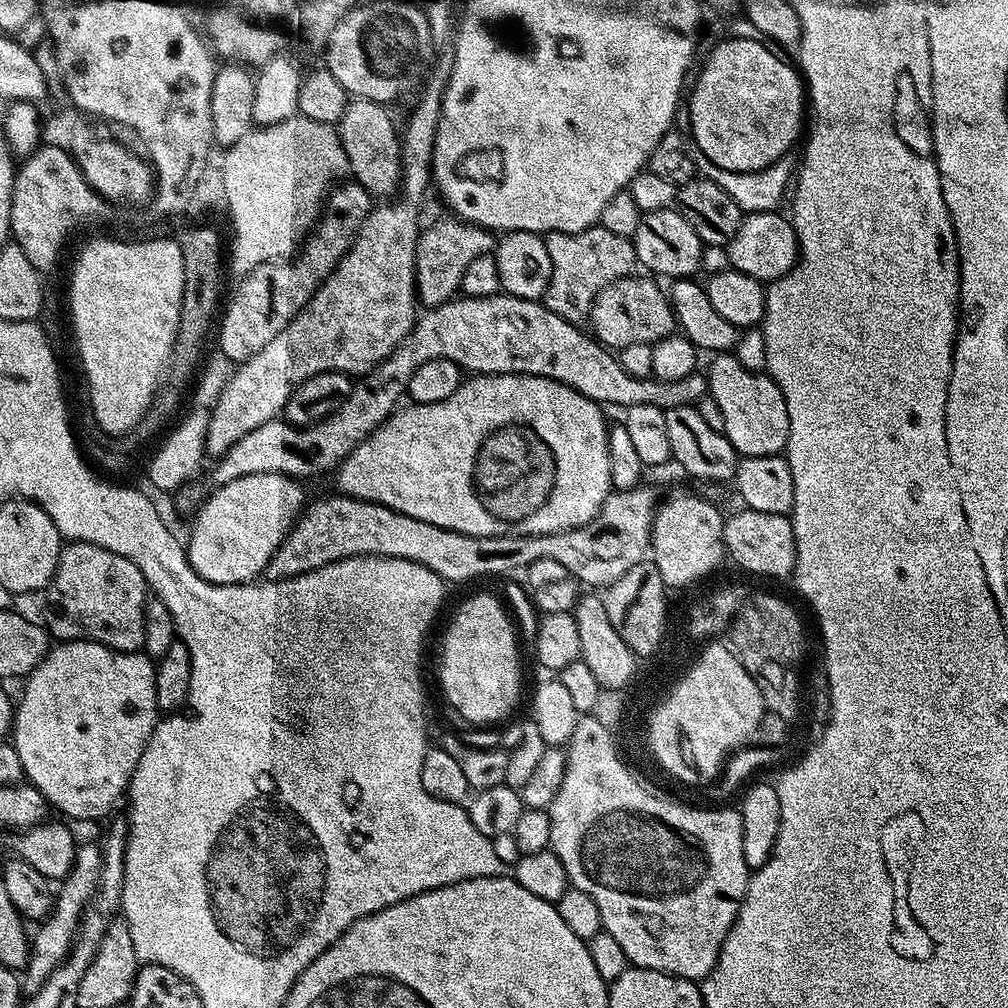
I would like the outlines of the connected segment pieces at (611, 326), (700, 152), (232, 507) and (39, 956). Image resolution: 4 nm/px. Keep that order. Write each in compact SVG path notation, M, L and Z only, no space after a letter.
M636 274L627 275L618 282L602 290L595 299L589 316L591 331L595 339L610 350L620 351L626 346L655 344L673 335L677 319L664 290L654 282L653 277L638 278Z
M689 135L686 140L686 151L695 164L695 171L699 173L703 179L716 183L730 194L730 198L734 200L744 214L752 212L777 212L781 211L782 206L790 196L790 189L794 184L794 177L797 175L798 169L802 163L802 156L795 147L786 150L784 154L779 155L777 159L770 162L770 166L762 166L762 170L754 170L753 172L743 172L737 170L729 170L721 167L716 160L701 148L700 141Z
M250 474L215 489L201 503L192 533L186 536L190 566L203 580L215 584L255 581L304 511L304 487L301 481L282 474Z
M81 843L76 850L76 857L72 863L72 869L64 877L54 896L52 913L44 920L39 921L37 932L33 931L30 936L30 947L28 949L28 964L22 970L22 988L25 993L31 994L44 985L58 970L58 966L72 951L76 942L76 932L80 929L80 916L84 908L92 900L97 886L100 884L102 874L101 845Z

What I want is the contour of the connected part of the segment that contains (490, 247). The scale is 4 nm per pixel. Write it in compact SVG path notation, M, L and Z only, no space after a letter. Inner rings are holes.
M459 218L436 220L425 227L418 238L416 267L416 298L425 309L440 307L460 292L462 274L474 258L493 255L497 237L481 224L467 224Z

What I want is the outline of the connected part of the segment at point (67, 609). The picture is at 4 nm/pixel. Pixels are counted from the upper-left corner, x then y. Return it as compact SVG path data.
M90 542L65 543L46 595L48 605L42 620L57 641L92 640L115 652L143 649L146 638L144 604L150 599L150 589L142 570L138 570L130 558L122 558L122 554L114 554Z

